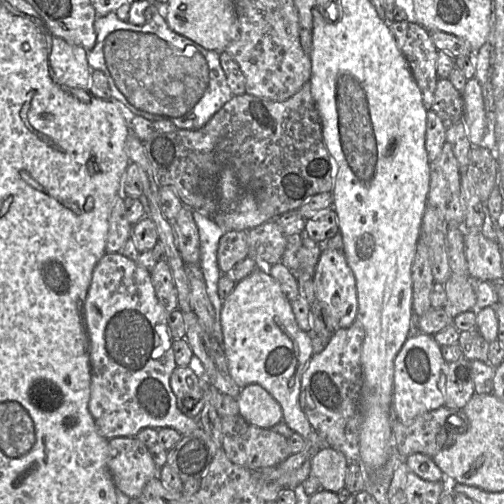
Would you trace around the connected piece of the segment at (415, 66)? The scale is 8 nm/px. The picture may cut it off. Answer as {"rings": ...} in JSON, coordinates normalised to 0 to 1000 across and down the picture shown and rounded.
{"rings":[[[808,40],[768,44],[768,50],[813,131],[843,216],[855,216],[871,157],[865,143],[871,99],[863,93],[853,63],[831,46]]]}

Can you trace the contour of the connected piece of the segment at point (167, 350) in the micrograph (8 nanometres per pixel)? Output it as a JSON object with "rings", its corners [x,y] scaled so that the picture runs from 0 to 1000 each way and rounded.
{"rings":[[[208,502],[188,528],[183,542],[181,563],[175,573],[167,603],[167,633],[179,677],[179,722],[181,722],[181,782],[177,794],[177,815],[187,829],[196,857],[212,871],[226,867],[266,867],[286,849],[341,847],[359,861],[371,861],[397,847],[393,827],[375,827],[361,819],[351,806],[349,786],[341,776],[337,752],[341,738],[351,728],[343,696],[343,669],[333,645],[333,617],[313,595],[302,563],[300,542],[268,518],[252,512],[240,502]]]}

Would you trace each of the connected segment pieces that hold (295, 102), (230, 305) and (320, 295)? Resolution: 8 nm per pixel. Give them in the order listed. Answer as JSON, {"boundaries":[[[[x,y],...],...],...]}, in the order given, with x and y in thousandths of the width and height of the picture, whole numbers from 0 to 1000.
{"boundaries":[[[[613,161],[562,200],[534,200],[492,185],[462,188],[399,254],[351,254],[343,262],[308,258],[280,282],[315,369],[339,373],[363,409],[421,437],[435,421],[433,355],[446,339],[460,339],[482,375],[504,381],[518,419],[526,427],[540,427],[540,433],[575,417],[589,417],[625,385],[657,381],[667,351],[665,317],[641,280],[637,244]]],[[[512,530],[494,548],[470,560],[460,579],[442,597],[437,631],[454,742],[478,770],[500,760],[518,764],[556,802],[567,843],[609,871],[619,845],[597,812],[595,774],[601,738],[621,706],[617,671],[611,659],[591,647],[577,599],[560,579],[550,556],[532,542],[530,532]]],[[[641,492],[625,532],[623,575],[627,593],[643,603],[663,653],[688,651],[706,635],[710,619],[706,556],[681,496]]]]}

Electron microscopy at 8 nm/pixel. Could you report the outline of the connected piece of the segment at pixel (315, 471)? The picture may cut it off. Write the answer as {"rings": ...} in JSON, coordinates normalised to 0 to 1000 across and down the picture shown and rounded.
{"rings":[[[641,887],[615,911],[615,944],[627,948],[637,970],[669,978],[685,966],[690,913],[681,899]]]}

